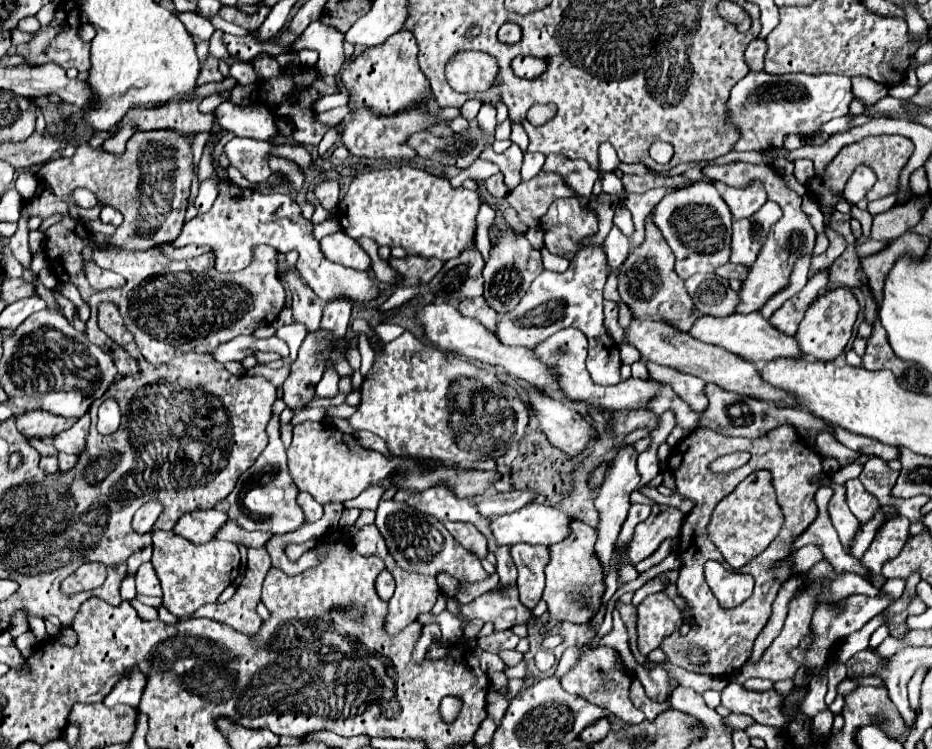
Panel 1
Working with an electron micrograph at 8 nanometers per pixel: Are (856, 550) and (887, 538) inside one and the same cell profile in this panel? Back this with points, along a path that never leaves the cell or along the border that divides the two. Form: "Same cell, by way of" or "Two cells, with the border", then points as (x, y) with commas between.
Two cells, with the border (861, 559), (869, 549), (876, 533), (878, 533), (881, 526), (889, 518)

